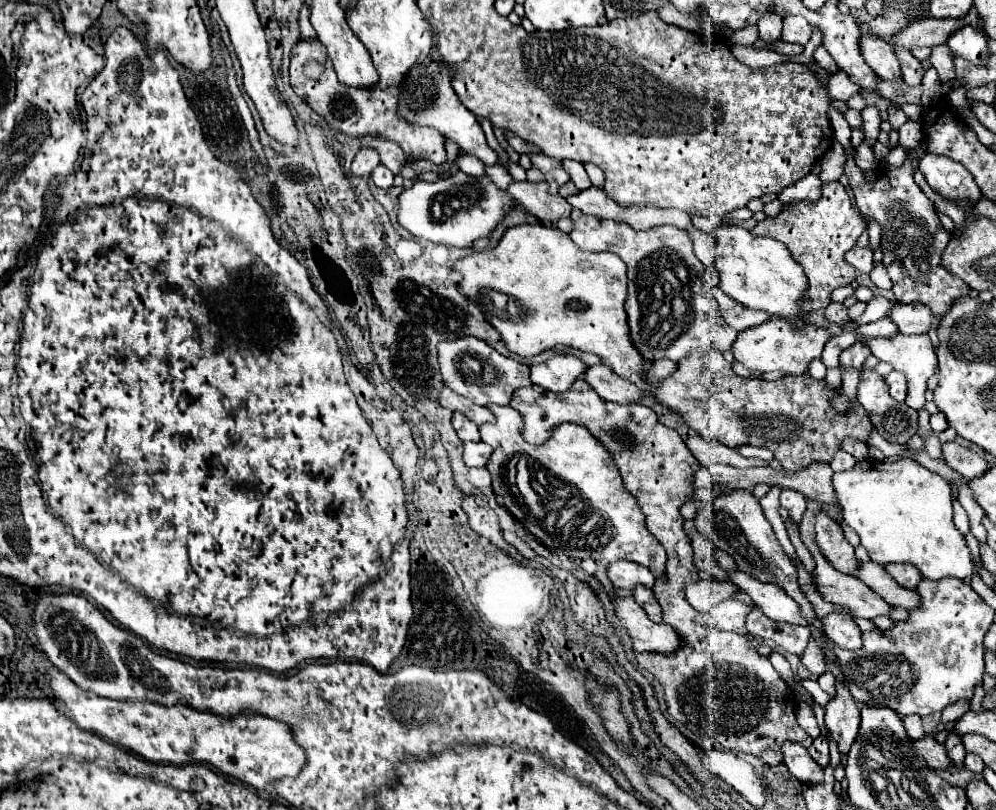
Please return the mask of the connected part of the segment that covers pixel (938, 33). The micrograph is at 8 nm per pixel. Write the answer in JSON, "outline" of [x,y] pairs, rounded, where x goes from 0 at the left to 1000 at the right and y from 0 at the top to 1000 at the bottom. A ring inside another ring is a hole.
{"outline":[[[975,9],[975,16],[971,16],[963,26],[955,26],[955,23],[943,26],[939,21],[931,21],[931,23],[915,28],[911,36],[897,43],[897,56],[907,56],[911,60],[915,60],[919,56],[939,58],[939,56],[951,53],[951,46],[955,46],[955,41],[959,41],[959,36],[965,36],[971,26],[983,26],[979,9]]]}

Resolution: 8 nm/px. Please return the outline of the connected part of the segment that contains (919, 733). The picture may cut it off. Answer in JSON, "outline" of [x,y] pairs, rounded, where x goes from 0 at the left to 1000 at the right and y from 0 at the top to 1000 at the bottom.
{"outline":[[[911,883],[911,885],[907,885],[907,893],[909,893],[909,900],[911,900],[915,912],[921,915],[923,910],[929,910],[929,902],[927,902],[927,895],[925,895],[925,885]]]}

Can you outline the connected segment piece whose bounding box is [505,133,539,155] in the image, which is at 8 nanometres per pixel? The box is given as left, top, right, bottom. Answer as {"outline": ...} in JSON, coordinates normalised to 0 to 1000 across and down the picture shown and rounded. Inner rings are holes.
{"outline":[[[507,164],[507,172],[509,172],[509,177],[511,179],[515,179],[515,184],[523,191],[523,189],[537,189],[537,186],[541,186],[537,179],[533,179],[533,177],[529,177],[529,174],[525,174],[523,169],[517,169],[515,164]]]}

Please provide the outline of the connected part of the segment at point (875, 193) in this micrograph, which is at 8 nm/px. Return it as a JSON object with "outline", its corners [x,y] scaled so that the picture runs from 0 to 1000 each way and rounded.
{"outline":[[[848,186],[850,201],[848,201],[848,216],[852,219],[852,228],[858,241],[860,258],[881,273],[885,278],[887,293],[887,327],[897,347],[897,362],[901,372],[905,374],[927,374],[935,381],[937,389],[947,389],[955,374],[961,367],[967,367],[973,362],[973,352],[969,347],[963,347],[963,342],[951,337],[945,327],[947,307],[951,305],[953,288],[947,283],[937,248],[925,236],[925,231],[919,226],[917,214],[923,206],[925,191],[913,189],[907,204],[903,206],[885,206],[883,219],[879,223],[868,221],[868,214],[856,201],[856,194],[852,186]]]}

